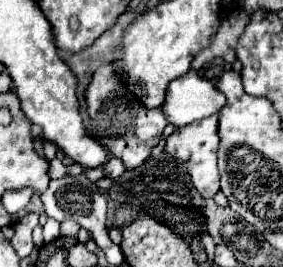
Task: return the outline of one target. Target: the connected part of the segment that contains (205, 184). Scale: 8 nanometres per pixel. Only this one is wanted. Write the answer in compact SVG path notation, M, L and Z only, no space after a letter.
M218 113L200 119L198 123L190 123L188 127L180 127L180 131L172 133L166 137L166 145L164 145L164 153L174 157L178 165L182 165L190 179L192 185L198 189L198 193L202 197L214 197L220 189L220 175L218 175L218 167L216 167L216 153L218 153Z

